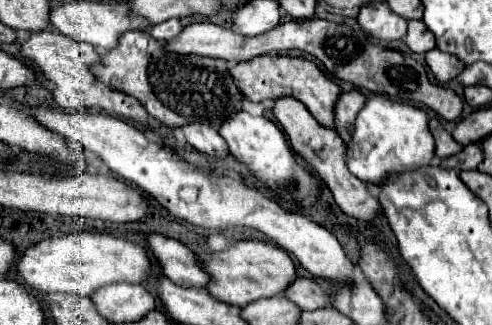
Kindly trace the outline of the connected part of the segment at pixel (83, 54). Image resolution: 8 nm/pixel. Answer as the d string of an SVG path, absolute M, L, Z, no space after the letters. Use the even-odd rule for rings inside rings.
M41 30L41 32L31 32L29 38L23 40L21 44L21 54L33 62L33 66L37 70L43 72L43 76L53 82L53 100L63 108L63 110L91 110L91 112L107 112L107 114L123 114L129 116L133 120L141 120L143 124L149 120L149 114L143 106L139 106L139 102L129 96L123 94L121 90L113 90L105 84L101 84L101 80L97 80L89 66L95 64L99 60L99 54L93 46L77 42L69 36L63 36L55 30Z

